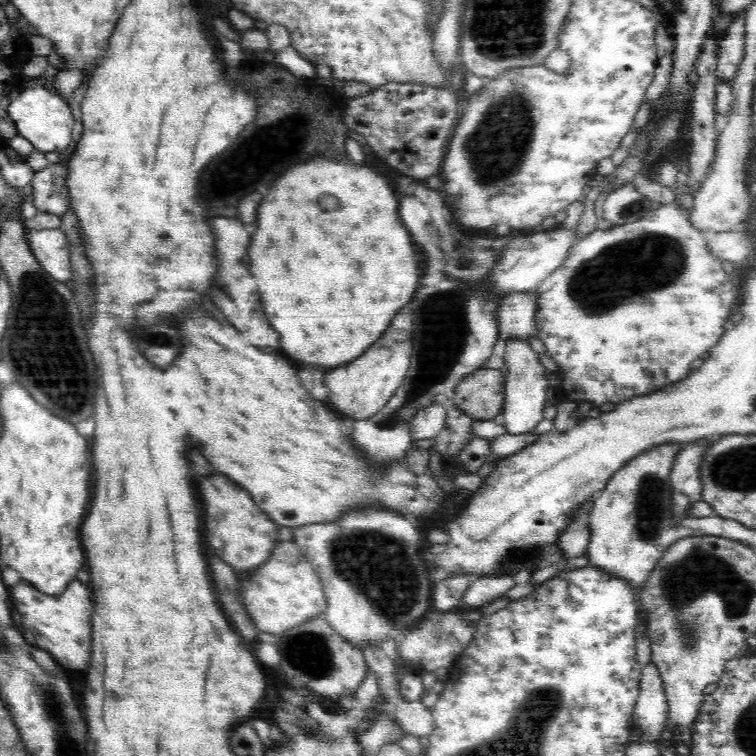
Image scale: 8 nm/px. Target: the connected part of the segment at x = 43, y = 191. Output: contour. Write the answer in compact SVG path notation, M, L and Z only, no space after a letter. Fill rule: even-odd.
M56 162L35 173L32 179L33 205L40 212L62 217L70 208L69 192L65 183L67 162Z

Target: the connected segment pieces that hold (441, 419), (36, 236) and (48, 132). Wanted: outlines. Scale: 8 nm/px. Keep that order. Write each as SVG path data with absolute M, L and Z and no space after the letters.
M436 403L427 406L409 421L409 434L412 439L433 439L446 426L446 414L448 414L446 403Z
M60 229L26 230L28 245L36 261L50 276L64 283L70 279L70 245L68 237Z
M32 86L22 91L14 100L11 100L7 110L9 126L16 128L18 134L29 140L33 148L38 151L61 152L72 144L72 117L67 101L54 90L47 90L42 86Z

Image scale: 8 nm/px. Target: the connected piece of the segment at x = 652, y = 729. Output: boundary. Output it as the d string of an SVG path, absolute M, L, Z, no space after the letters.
M650 662L642 670L639 695L631 716L644 741L655 742L667 726L668 703L658 667Z

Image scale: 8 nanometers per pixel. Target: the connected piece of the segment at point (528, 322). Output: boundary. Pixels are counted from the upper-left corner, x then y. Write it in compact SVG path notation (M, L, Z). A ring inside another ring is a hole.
M538 289L527 291L514 291L499 296L498 307L498 331L500 331L500 342L520 339L529 342L530 338L535 338L539 332L537 328L538 311Z

